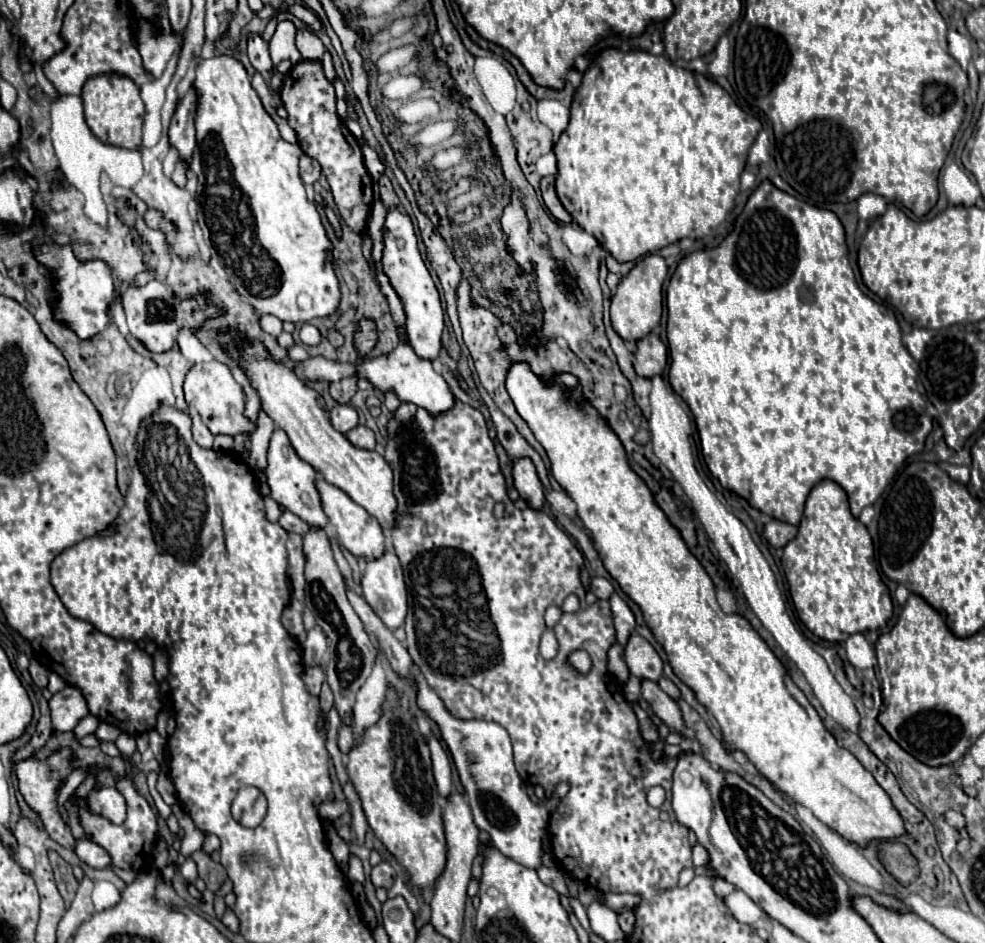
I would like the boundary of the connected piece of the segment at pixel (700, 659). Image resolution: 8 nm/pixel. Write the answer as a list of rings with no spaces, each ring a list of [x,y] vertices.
[[[513,364],[511,370],[509,370],[509,374],[507,374],[507,392],[509,392],[509,396],[511,396],[511,400],[513,400],[515,408],[517,408],[517,412],[521,414],[521,418],[527,420],[527,424],[529,424],[529,428],[533,430],[535,438],[537,438],[537,440],[543,444],[543,448],[547,450],[547,454],[549,454],[549,458],[551,458],[551,472],[553,472],[555,480],[565,488],[565,492],[575,500],[579,520],[581,520],[587,528],[591,528],[591,532],[593,532],[593,544],[595,544],[595,548],[599,550],[605,568],[607,568],[609,574],[619,582],[619,586],[623,588],[623,592],[625,592],[633,602],[639,604],[639,608],[643,610],[643,616],[645,616],[647,626],[653,630],[657,642],[665,648],[665,652],[667,652],[667,656],[669,656],[669,662],[671,662],[675,674],[677,674],[677,676],[679,676],[679,678],[681,678],[681,680],[695,692],[697,700],[699,700],[705,708],[711,710],[711,714],[715,716],[715,720],[719,722],[719,726],[721,726],[721,730],[723,730],[723,738],[725,738],[727,742],[731,742],[737,750],[745,752],[747,758],[761,770],[761,774],[763,774],[763,776],[765,776],[777,790],[785,792],[791,800],[795,800],[795,802],[803,804],[805,808],[809,808],[809,810],[811,810],[823,824],[827,824],[831,830],[839,832],[843,838],[847,838],[847,840],[851,840],[851,842],[857,842],[857,844],[867,844],[869,840],[891,840],[891,838],[901,836],[901,834],[905,832],[905,828],[903,828],[903,820],[901,820],[899,812],[893,808],[893,804],[891,804],[889,796],[885,794],[885,790],[875,782],[875,778],[861,766],[861,762],[859,762],[849,750],[841,748],[841,746],[835,742],[835,738],[833,738],[831,732],[823,726],[823,722],[821,722],[819,714],[815,712],[815,708],[811,706],[811,702],[809,702],[809,700],[805,698],[805,694],[795,686],[795,682],[789,678],[789,674],[787,674],[787,670],[783,668],[783,664],[775,658],[775,654],[767,648],[767,644],[765,644],[765,642],[761,640],[761,636],[751,628],[751,624],[749,624],[743,616],[739,616],[739,614],[725,614],[725,612],[721,610],[721,606],[717,604],[717,598],[715,598],[715,588],[713,588],[711,578],[707,576],[707,572],[703,570],[703,566],[699,564],[699,560],[687,550],[685,542],[681,540],[679,532],[669,524],[669,520],[667,520],[667,516],[663,514],[663,510],[653,502],[653,496],[651,496],[649,488],[645,486],[645,482],[643,482],[643,480],[629,468],[627,458],[625,458],[625,450],[623,450],[619,438],[607,428],[607,424],[601,420],[601,416],[599,416],[591,406],[581,406],[581,404],[579,404],[581,390],[579,390],[577,378],[571,376],[571,374],[561,374],[561,376],[557,378],[557,382],[559,382],[559,384],[567,384],[567,386],[573,388],[573,398],[571,398],[571,400],[565,400],[565,398],[563,398],[559,386],[553,386],[553,388],[545,386],[545,384],[543,384],[543,382],[529,370],[527,364]]]

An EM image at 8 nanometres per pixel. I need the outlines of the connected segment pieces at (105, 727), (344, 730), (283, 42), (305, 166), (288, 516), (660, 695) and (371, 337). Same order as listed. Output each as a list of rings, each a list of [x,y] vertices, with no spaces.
[[[101,722],[99,728],[95,730],[95,738],[97,738],[99,742],[115,742],[119,734],[121,734],[121,730],[119,730],[117,726],[107,724],[107,722]]]
[[[343,724],[339,728],[339,740],[337,740],[337,744],[339,744],[339,748],[341,748],[343,754],[347,754],[349,748],[353,746],[353,730],[351,730],[349,724]]]
[[[279,22],[277,32],[269,40],[269,51],[273,66],[283,60],[290,60],[293,65],[302,60],[295,44],[295,26],[291,22]]]
[[[301,156],[301,180],[305,182],[305,184],[315,184],[317,180],[319,180],[319,176],[321,176],[321,166],[319,166],[319,162],[317,160],[313,160],[313,158],[309,158],[309,156]]]
[[[285,510],[279,518],[279,524],[287,530],[287,532],[295,532],[295,534],[305,534],[309,530],[309,524],[303,522],[299,516],[291,514],[289,510]]]
[[[643,680],[641,682],[641,696],[649,704],[649,708],[659,716],[661,722],[665,722],[671,730],[681,730],[683,728],[683,718],[679,714],[679,706],[675,700],[671,700],[659,686],[657,682]]]
[[[361,320],[359,322],[359,332],[355,336],[355,346],[361,354],[367,354],[377,342],[377,332],[375,332],[375,324],[373,322],[367,322],[367,320]]]

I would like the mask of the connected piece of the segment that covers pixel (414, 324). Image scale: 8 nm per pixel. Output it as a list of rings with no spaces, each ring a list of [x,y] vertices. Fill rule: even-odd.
[[[391,208],[387,218],[385,218],[385,252],[383,252],[383,272],[389,276],[393,288],[397,290],[405,314],[407,314],[407,336],[411,342],[411,348],[415,350],[415,354],[419,354],[419,358],[427,358],[429,362],[439,358],[441,352],[441,330],[443,330],[443,310],[441,310],[441,302],[439,302],[439,292],[431,280],[431,274],[417,250],[417,238],[413,232],[413,224],[409,220],[409,216],[401,210],[401,208]]]

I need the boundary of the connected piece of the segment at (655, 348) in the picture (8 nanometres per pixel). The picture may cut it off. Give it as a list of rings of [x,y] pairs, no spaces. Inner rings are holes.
[[[655,332],[637,340],[637,352],[635,352],[633,366],[639,376],[651,378],[655,374],[661,374],[665,364],[667,364],[667,348]]]

